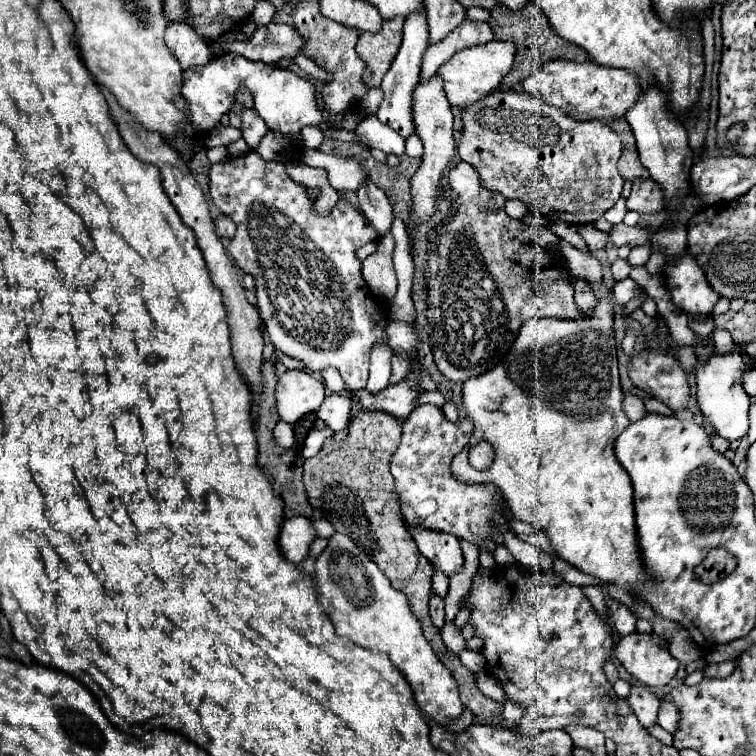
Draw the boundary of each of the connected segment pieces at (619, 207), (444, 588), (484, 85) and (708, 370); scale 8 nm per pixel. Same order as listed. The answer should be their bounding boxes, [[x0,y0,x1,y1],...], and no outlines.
[[604,201,626,225],[434,571,450,599],[438,41,516,109],[696,345,752,441]]

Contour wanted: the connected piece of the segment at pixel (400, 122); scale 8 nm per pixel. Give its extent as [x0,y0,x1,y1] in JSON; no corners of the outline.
[376,15,428,139]

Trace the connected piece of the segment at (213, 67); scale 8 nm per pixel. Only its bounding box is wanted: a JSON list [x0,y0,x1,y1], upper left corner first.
[182,53,330,137]

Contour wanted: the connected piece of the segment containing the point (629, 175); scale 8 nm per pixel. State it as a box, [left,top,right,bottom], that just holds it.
[618,149,648,181]

